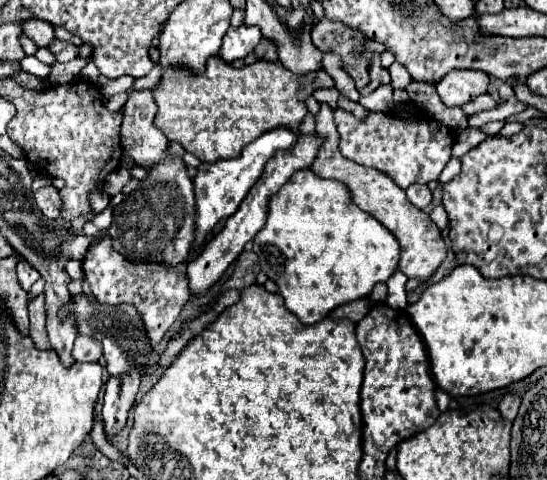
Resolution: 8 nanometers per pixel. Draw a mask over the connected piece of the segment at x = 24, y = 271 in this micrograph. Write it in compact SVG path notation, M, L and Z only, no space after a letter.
M27 261L18 263L16 272L20 285L25 291L29 291L40 277L40 274Z

